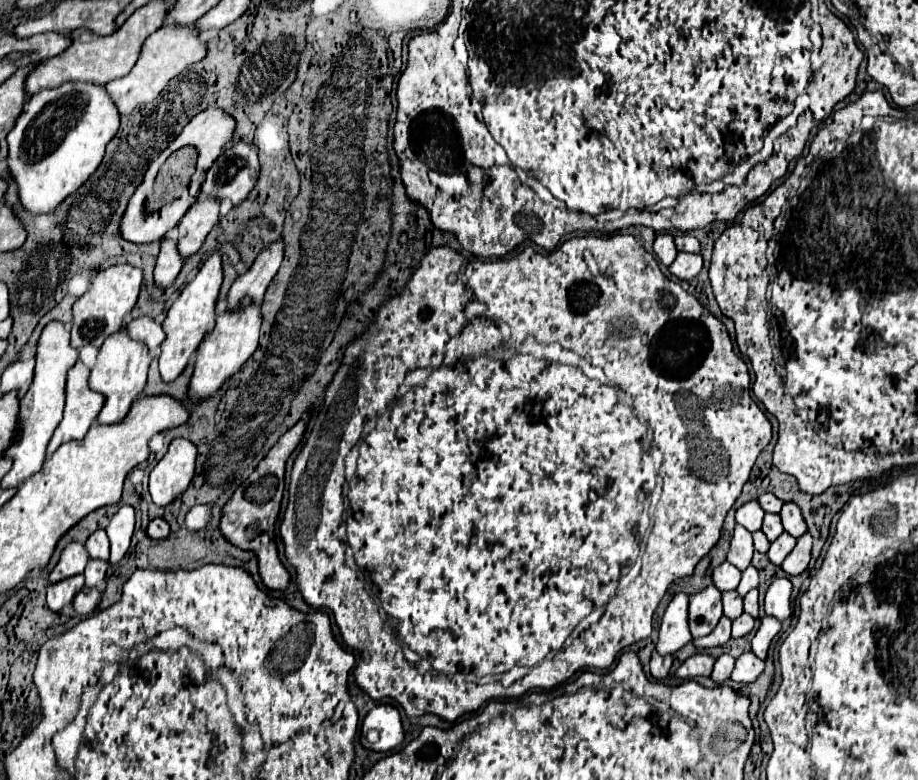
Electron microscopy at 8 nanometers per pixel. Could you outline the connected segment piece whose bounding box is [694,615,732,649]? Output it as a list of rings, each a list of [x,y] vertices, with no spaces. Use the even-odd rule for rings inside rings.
[[[724,615],[720,619],[720,623],[716,625],[716,629],[708,637],[700,637],[694,643],[700,649],[710,649],[710,647],[716,647],[716,645],[724,645],[732,637],[730,635],[730,629],[732,629],[732,619],[726,619],[726,615]]]

